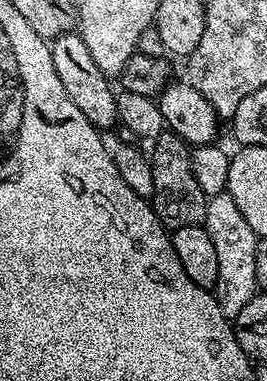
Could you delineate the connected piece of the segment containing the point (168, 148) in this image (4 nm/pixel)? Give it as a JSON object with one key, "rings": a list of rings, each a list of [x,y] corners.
{"rings":[[[173,133],[159,135],[151,147],[154,148],[149,148],[148,158],[152,169],[152,197],[148,202],[158,220],[171,232],[205,224],[208,197],[192,174],[191,148],[182,142],[180,136]]]}

